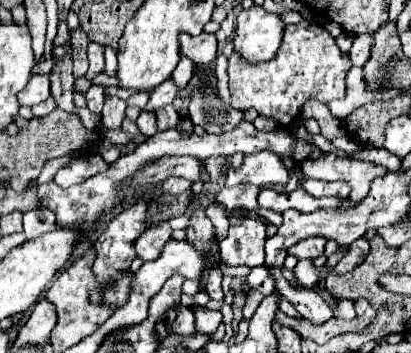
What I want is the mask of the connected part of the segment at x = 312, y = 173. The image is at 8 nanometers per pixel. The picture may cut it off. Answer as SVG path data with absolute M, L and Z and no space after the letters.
M333 152L325 154L319 162L301 164L301 170L307 178L327 181L345 180L347 184L351 184L351 200L363 200L369 192L371 180L387 172L385 166L362 160L339 158Z

